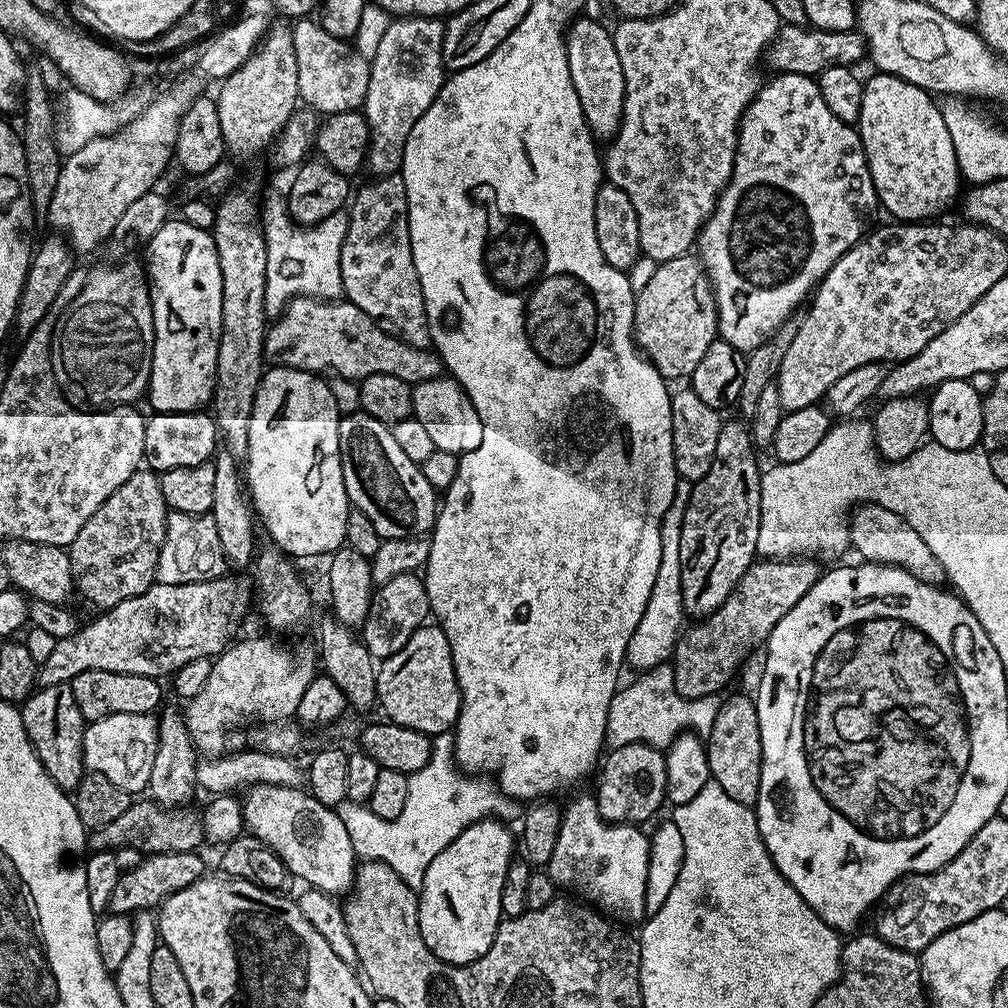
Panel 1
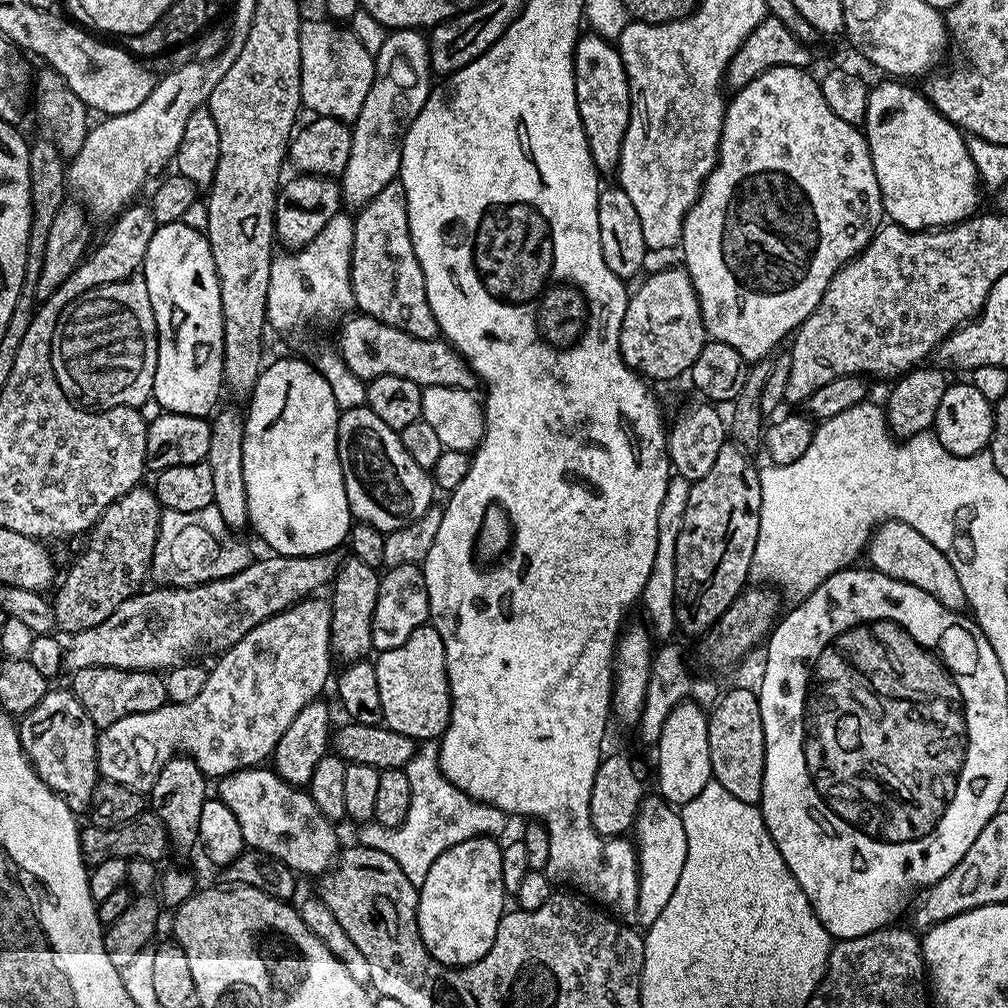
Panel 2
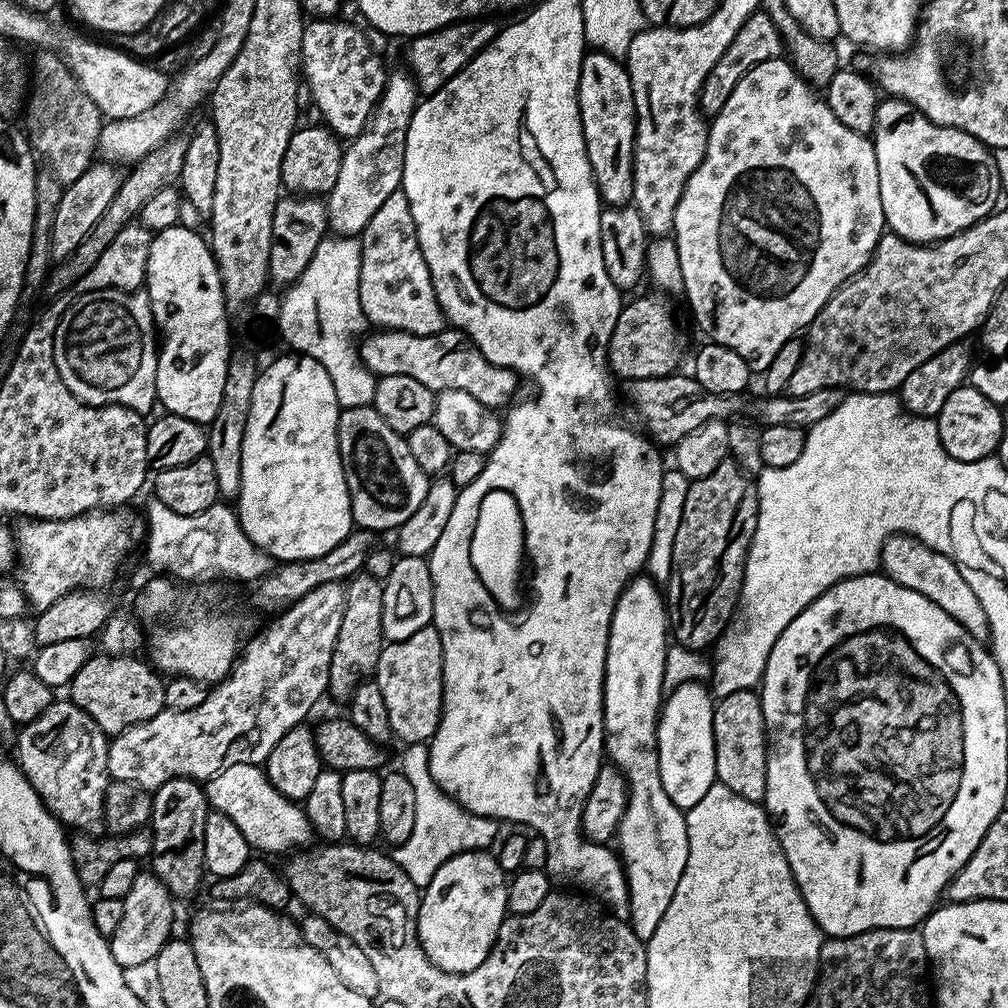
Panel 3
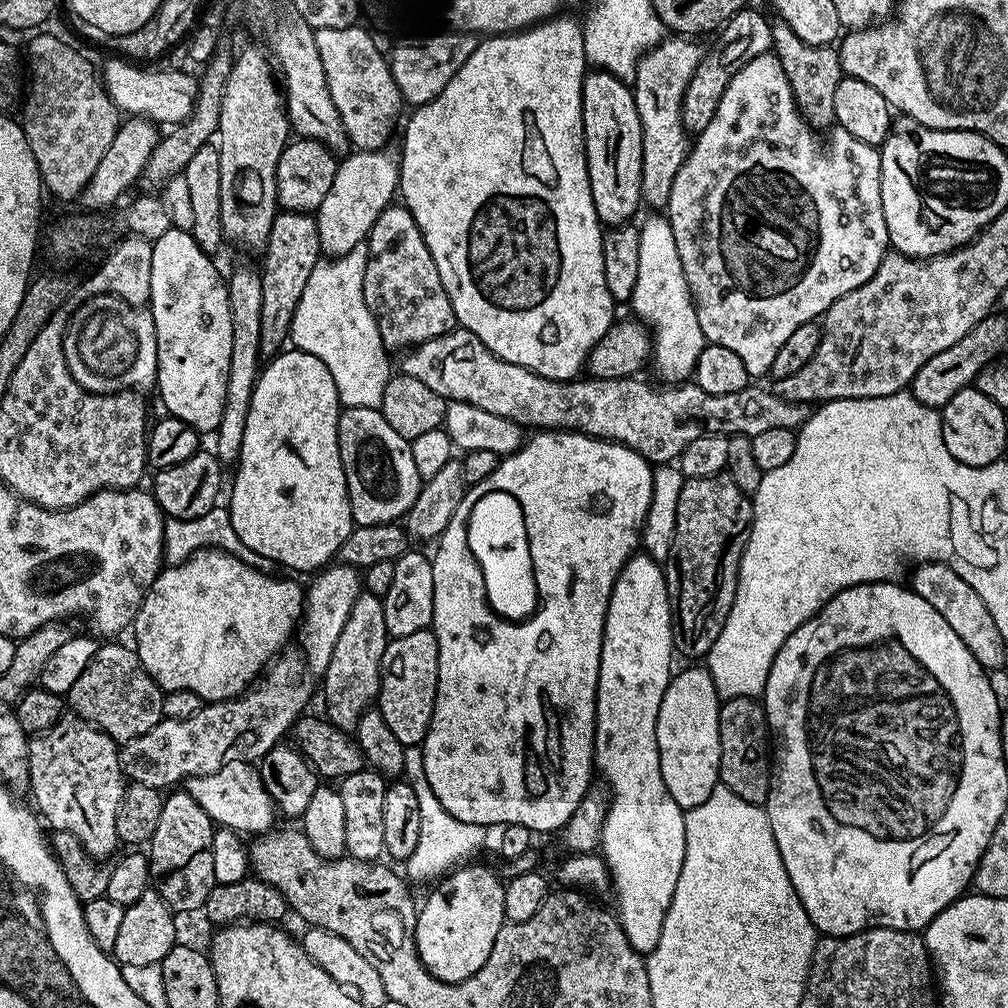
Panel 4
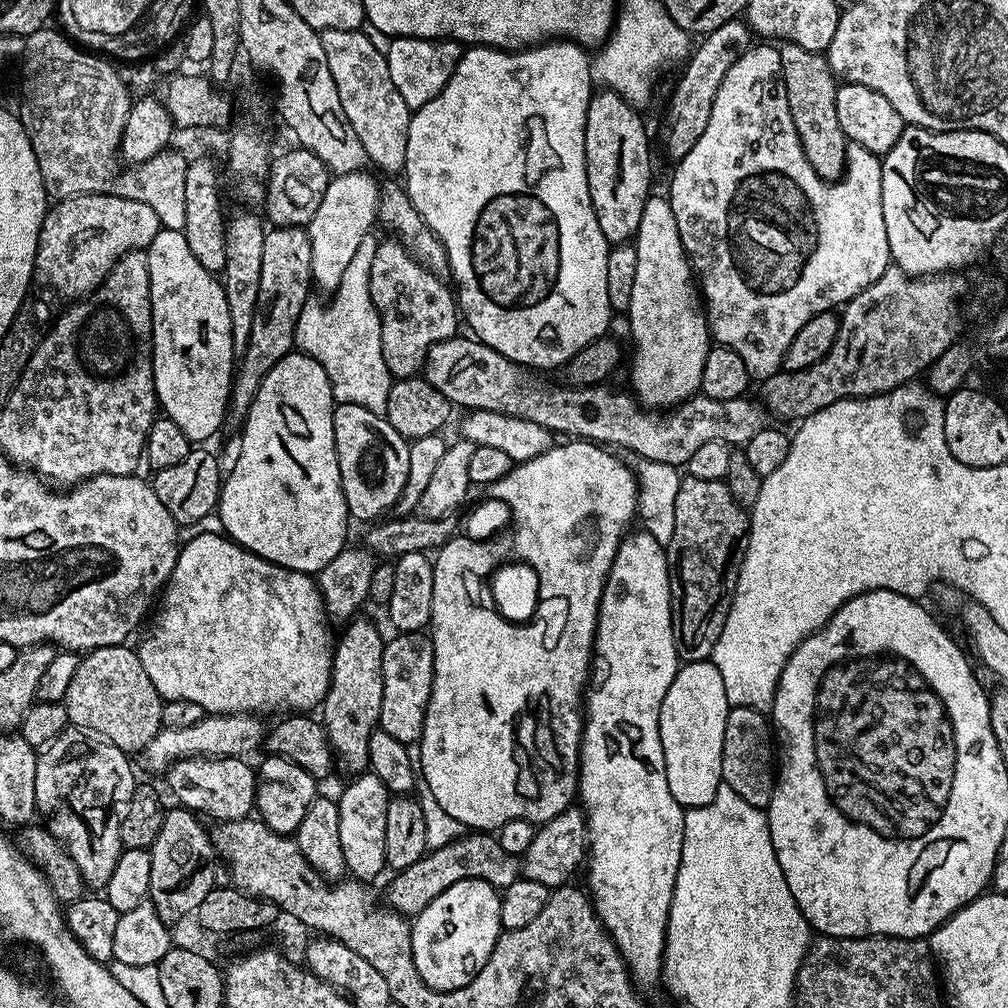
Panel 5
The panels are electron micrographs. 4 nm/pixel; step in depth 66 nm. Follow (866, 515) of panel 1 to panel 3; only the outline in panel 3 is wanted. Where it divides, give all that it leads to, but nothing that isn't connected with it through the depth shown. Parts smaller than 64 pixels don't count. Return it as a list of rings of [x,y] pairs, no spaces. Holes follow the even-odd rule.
[[[897,534],[890,536],[882,546],[880,563],[883,575],[889,576],[891,580],[910,590],[918,590],[918,594],[930,598],[934,606],[946,610],[946,614],[950,614],[950,618],[954,618],[954,622],[961,624],[975,640],[984,642],[989,639],[986,610],[982,610],[982,602],[978,602],[978,594],[970,590],[966,578],[962,578],[958,566],[953,560],[946,558],[946,554],[938,554],[938,550],[926,546],[913,536]]]

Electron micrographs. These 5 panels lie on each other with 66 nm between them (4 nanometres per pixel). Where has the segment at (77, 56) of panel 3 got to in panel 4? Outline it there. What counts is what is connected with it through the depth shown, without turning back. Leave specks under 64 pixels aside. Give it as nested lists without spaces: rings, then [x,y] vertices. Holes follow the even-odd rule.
[[[112,58],[108,65],[102,68],[102,83],[108,96],[121,113],[132,115],[132,118],[147,118],[157,120],[164,126],[178,126],[194,110],[198,80],[195,75],[187,76],[184,72],[143,72],[143,67],[129,62],[124,58]]]

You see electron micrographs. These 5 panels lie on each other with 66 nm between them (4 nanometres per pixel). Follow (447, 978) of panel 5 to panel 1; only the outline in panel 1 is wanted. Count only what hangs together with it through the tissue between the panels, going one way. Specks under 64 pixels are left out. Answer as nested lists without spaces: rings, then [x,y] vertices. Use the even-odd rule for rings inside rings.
[[[495,819],[474,822],[468,829],[448,846],[430,863],[425,872],[424,884],[418,891],[418,926],[422,942],[442,962],[447,964],[469,964],[490,950],[496,937],[496,931],[502,919],[502,890],[506,882],[507,870],[512,864],[512,836],[509,825]]]

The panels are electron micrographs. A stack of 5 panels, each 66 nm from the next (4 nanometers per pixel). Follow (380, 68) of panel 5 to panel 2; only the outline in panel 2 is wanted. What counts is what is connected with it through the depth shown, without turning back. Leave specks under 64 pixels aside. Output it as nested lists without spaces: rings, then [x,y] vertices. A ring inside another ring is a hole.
[[[305,19],[300,25],[300,103],[316,116],[355,122],[362,110],[362,102],[366,102],[366,94],[370,94],[370,86],[376,73],[376,61],[366,50],[366,46],[362,46],[358,38],[354,38],[351,30],[344,29],[343,32],[340,29],[343,27],[324,20]]]

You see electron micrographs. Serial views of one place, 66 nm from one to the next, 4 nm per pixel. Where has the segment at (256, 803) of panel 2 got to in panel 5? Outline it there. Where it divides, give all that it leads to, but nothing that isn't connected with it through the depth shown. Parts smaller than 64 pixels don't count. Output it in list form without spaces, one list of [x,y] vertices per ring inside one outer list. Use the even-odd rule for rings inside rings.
[[[188,756],[168,768],[168,788],[180,799],[177,801],[183,807],[205,817],[213,816],[213,821],[242,820],[253,811],[258,783],[253,765],[251,768],[247,762],[247,759],[238,756]]]

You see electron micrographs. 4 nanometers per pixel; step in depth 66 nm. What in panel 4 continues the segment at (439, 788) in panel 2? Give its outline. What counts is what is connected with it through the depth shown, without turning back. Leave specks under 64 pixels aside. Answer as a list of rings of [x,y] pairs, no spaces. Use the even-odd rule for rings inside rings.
[[[407,745],[403,752],[403,775],[409,784],[414,786],[418,799],[418,810],[421,811],[421,829],[418,830],[417,845],[411,856],[404,862],[405,873],[411,881],[435,881],[443,877],[456,863],[469,859],[486,842],[487,827],[483,824],[460,822],[454,818],[434,797],[434,790],[426,779],[424,752],[419,745]]]

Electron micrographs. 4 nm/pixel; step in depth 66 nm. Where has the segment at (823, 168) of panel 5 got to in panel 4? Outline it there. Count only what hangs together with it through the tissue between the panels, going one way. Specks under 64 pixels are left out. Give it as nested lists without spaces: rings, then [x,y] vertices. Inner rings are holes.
[[[779,18],[771,21],[772,52],[782,62],[782,70],[786,70],[786,78],[796,99],[796,108],[813,130],[828,130],[836,124],[834,114],[834,90],[838,90],[838,82],[842,79],[840,71],[840,54],[835,47],[823,44],[810,46],[810,42],[802,42],[790,26]]]

